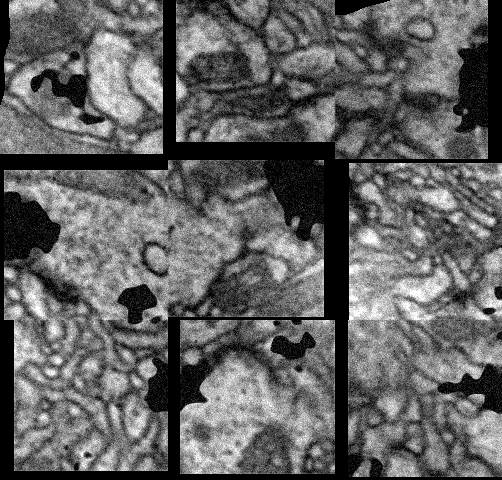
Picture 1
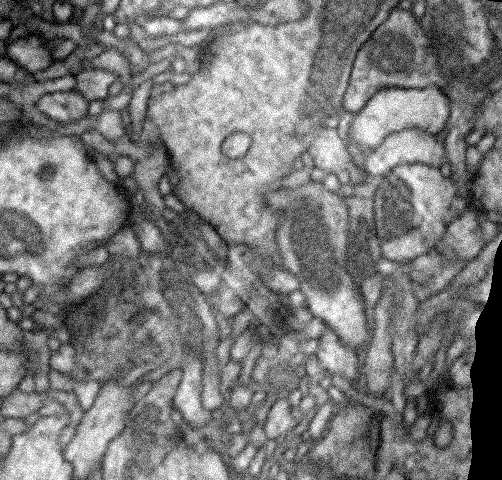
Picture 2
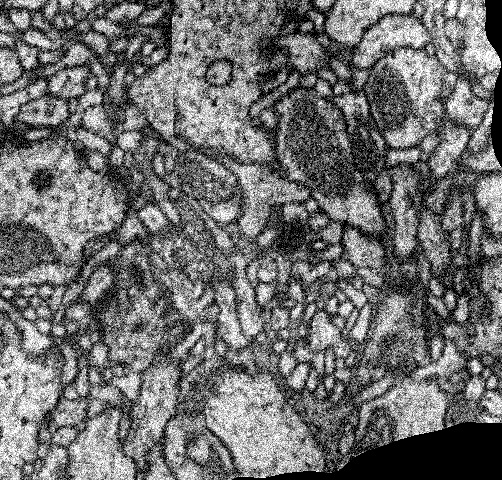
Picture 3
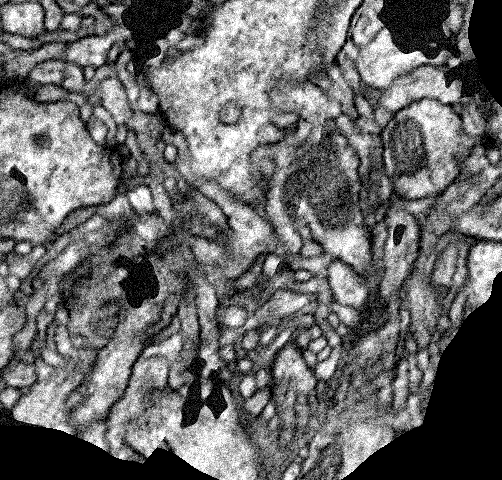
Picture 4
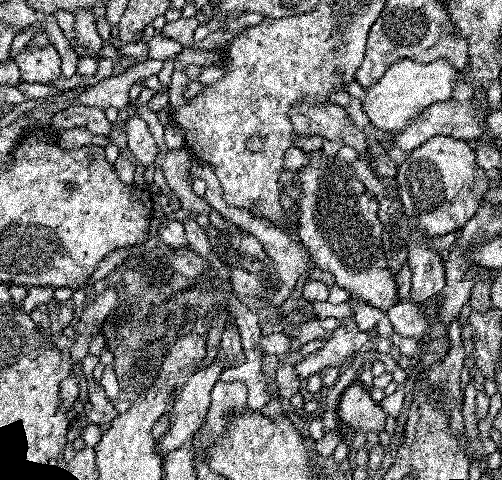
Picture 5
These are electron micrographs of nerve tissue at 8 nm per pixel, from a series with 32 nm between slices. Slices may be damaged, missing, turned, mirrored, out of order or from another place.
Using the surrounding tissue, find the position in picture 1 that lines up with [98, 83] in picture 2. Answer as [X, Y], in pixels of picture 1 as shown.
[112, 380]

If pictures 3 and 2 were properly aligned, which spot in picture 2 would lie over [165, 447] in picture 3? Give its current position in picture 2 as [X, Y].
[107, 460]

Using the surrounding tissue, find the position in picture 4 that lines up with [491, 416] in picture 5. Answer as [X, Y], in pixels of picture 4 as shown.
[421, 391]

